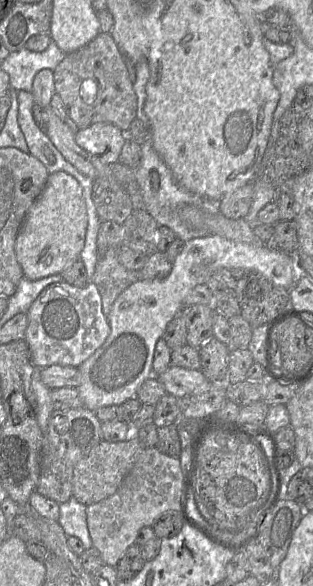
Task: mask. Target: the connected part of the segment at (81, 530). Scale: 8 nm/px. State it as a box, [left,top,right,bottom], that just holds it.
[58,497,93,550]

